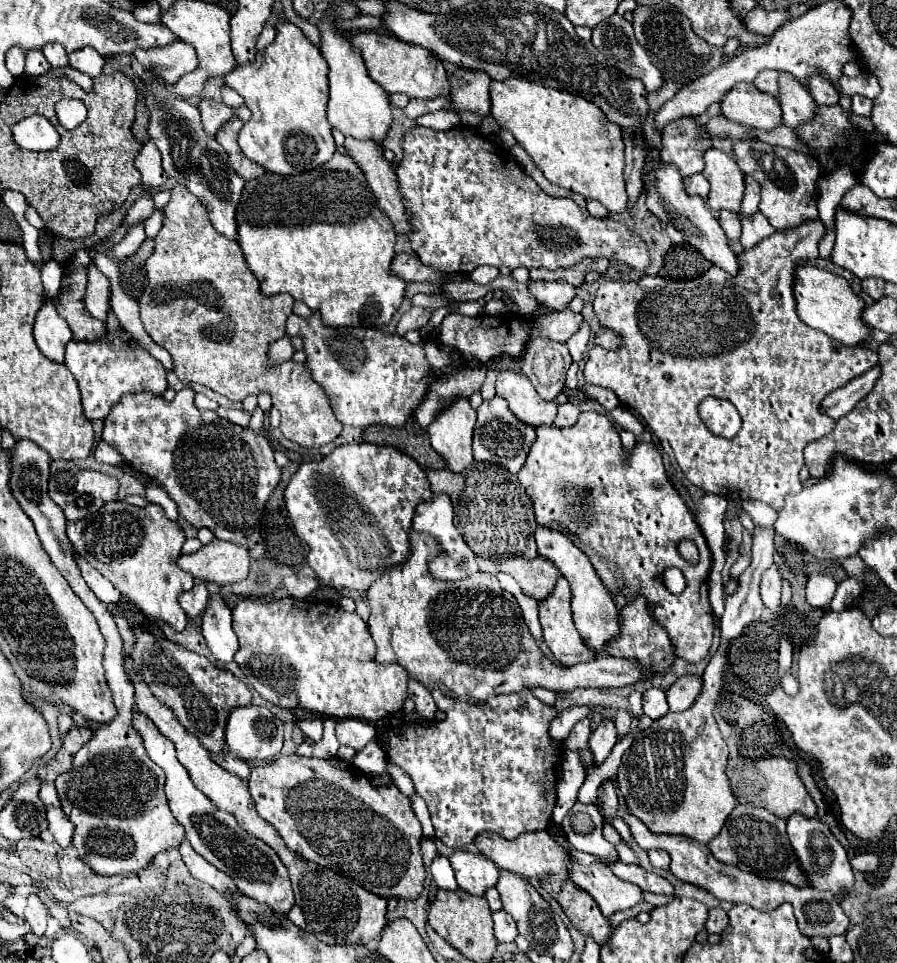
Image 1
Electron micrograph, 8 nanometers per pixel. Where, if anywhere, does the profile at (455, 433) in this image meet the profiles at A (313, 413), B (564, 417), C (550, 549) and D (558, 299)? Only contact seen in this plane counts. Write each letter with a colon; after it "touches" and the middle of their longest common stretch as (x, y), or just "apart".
A: apart
B: apart
C: apart
D: apart

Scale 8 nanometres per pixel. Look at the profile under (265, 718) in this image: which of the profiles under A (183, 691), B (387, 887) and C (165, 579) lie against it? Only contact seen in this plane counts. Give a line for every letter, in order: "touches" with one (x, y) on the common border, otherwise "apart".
A: touches (226, 723)
B: touches (273, 759)
C: apart

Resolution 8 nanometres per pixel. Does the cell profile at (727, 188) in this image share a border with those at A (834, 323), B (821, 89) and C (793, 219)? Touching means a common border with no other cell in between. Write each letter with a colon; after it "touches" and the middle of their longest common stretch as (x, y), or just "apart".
A: apart
B: apart
C: touches (737, 165)

